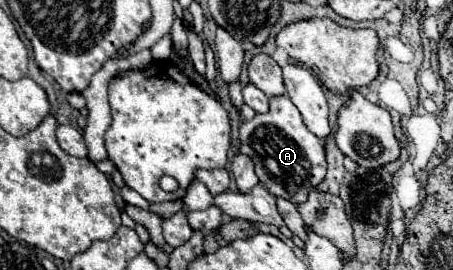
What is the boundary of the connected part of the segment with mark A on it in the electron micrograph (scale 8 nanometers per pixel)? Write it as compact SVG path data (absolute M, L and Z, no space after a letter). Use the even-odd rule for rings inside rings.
M288 95L272 97L270 111L256 115L250 121L240 125L240 149L238 153L246 155L254 163L254 171L262 185L274 195L288 199L296 205L308 199L308 193L322 183L326 177L326 157L324 143L312 135L302 123L302 115Z

